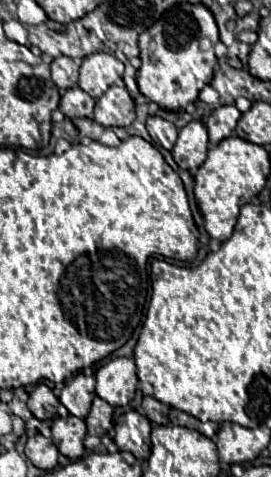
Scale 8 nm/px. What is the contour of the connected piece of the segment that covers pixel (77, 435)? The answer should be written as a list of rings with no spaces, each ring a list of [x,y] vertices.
[[[57,417],[51,425],[51,431],[53,431],[53,443],[57,445],[59,453],[69,457],[69,459],[81,459],[83,453],[85,453],[85,447],[83,447],[83,439],[87,435],[87,427],[85,427],[85,421],[79,419],[79,417]]]

